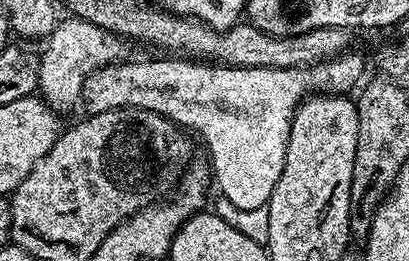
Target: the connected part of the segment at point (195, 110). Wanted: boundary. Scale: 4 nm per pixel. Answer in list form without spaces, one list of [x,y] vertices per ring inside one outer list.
[[[353,51],[347,52],[329,63],[317,63],[298,68],[238,68],[186,57],[152,59],[150,61],[112,62],[96,69],[83,84],[81,100],[89,114],[105,113],[114,109],[154,110],[170,118],[177,126],[198,131],[210,149],[210,167],[222,191],[221,196],[236,207],[247,210],[265,208],[278,175],[286,163],[286,147],[290,139],[290,127],[296,108],[307,96],[329,92],[340,95],[349,92],[364,71],[364,61]]]

